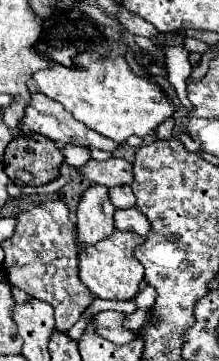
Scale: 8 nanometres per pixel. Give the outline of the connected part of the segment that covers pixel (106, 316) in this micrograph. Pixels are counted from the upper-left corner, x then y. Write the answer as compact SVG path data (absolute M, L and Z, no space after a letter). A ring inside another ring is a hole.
M106 310L106 312L98 312L94 318L98 324L98 334L114 344L126 344L126 342L134 340L134 336L136 336L132 330L128 330L124 326L124 322L128 318L124 312Z

